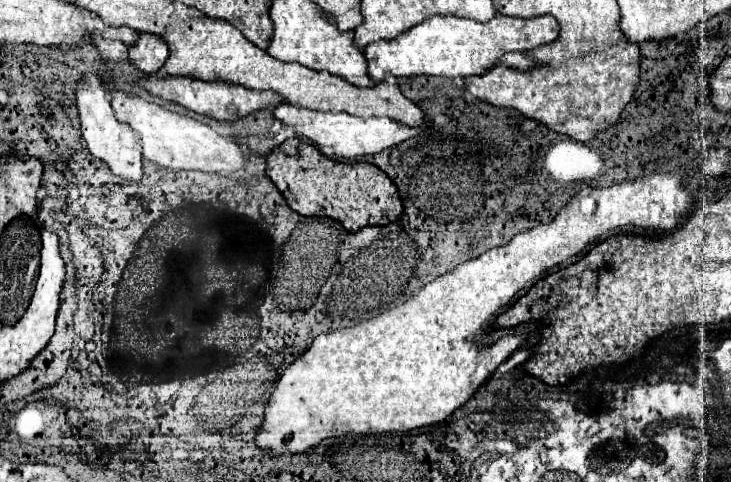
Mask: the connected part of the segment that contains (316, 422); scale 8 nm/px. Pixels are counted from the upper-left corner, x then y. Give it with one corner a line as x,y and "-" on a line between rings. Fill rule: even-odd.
684,169
668,175
648,175
644,179
612,185
606,189
592,189
582,183
578,195
558,213
554,221
516,235
512,243
486,251
480,255
480,259
462,263
456,271
438,277
434,283
428,283
404,305
378,315
376,319
368,319
356,327
318,335
278,379
264,411
264,423
256,433
256,447
266,449
270,457
280,457
286,453
300,455
312,451
316,445
320,445
322,439
340,437
352,431
356,435
410,431
444,421
452,411
462,407
474,395
474,391
484,385
490,373
496,371
496,367
524,343
524,335
508,333
488,349
478,349
474,345
476,331
480,331
488,319
506,307
518,291
558,263
578,255
586,245
594,243
598,237
616,227
632,225
640,229
674,229
682,213
694,201
696,195
684,189

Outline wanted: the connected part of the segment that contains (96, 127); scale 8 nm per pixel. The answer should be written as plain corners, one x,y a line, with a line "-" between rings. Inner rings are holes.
94,73
86,75
78,83
76,99
78,99
78,111
80,111
80,133
82,133
84,141
88,143
92,157
104,161
108,165
108,169
114,175
122,177
124,181
138,183
144,175
142,173
142,147
136,139
136,133
128,125
118,123
118,119
114,117
114,111
110,107
110,95

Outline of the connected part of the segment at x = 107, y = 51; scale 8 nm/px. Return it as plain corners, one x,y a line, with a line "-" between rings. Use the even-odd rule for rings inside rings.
94,35
94,45
104,61
128,61
128,47
120,41
104,41
100,35

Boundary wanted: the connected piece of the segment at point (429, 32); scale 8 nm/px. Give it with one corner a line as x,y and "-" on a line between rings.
498,13
488,23
468,21
460,17
434,15
424,23
412,27
392,41
376,41
366,47
364,55
368,61
368,75
374,81
386,81
388,77
410,77
410,75
442,75
442,77
472,77
484,75
492,69
504,53
530,51
534,47
552,43
560,33
560,25
552,15
520,19

